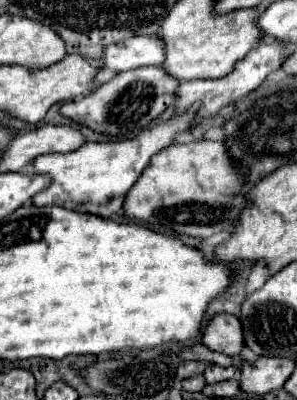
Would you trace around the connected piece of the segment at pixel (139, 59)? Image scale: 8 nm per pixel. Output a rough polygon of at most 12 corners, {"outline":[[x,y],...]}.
{"outline":[[130,37],[104,51],[102,67],[116,73],[162,65],[162,37]]}

